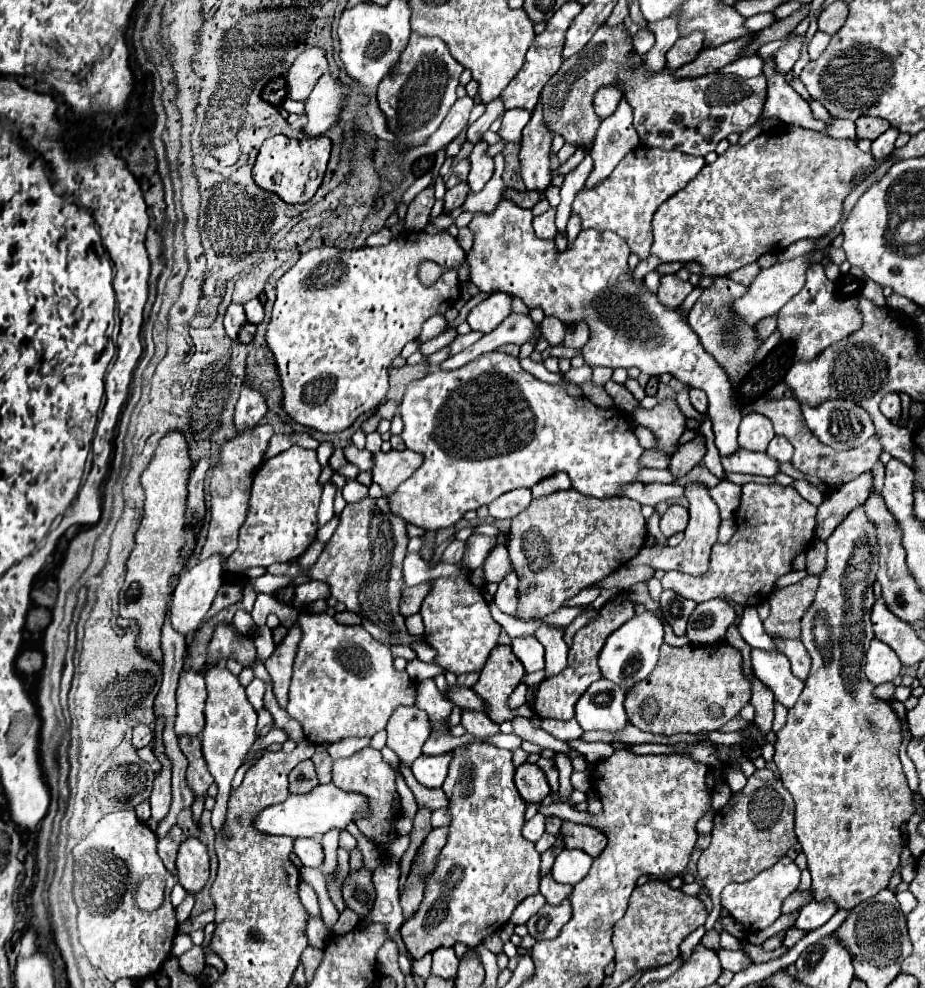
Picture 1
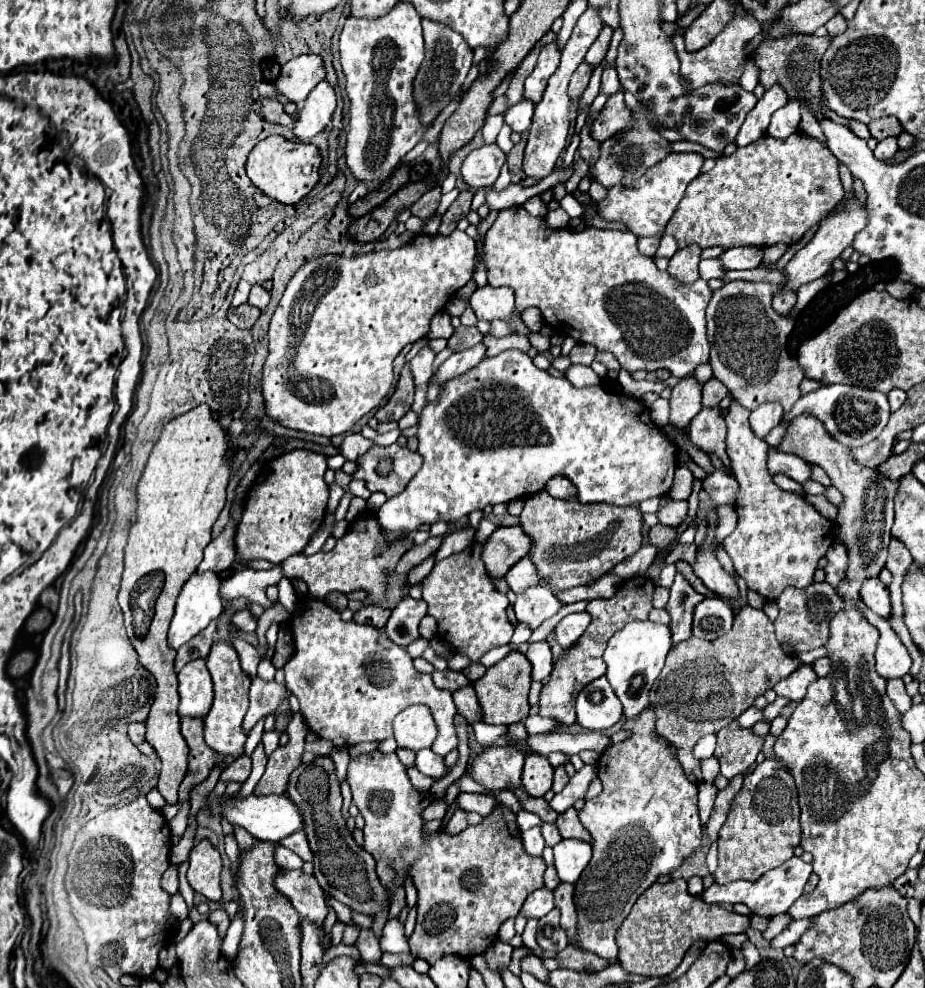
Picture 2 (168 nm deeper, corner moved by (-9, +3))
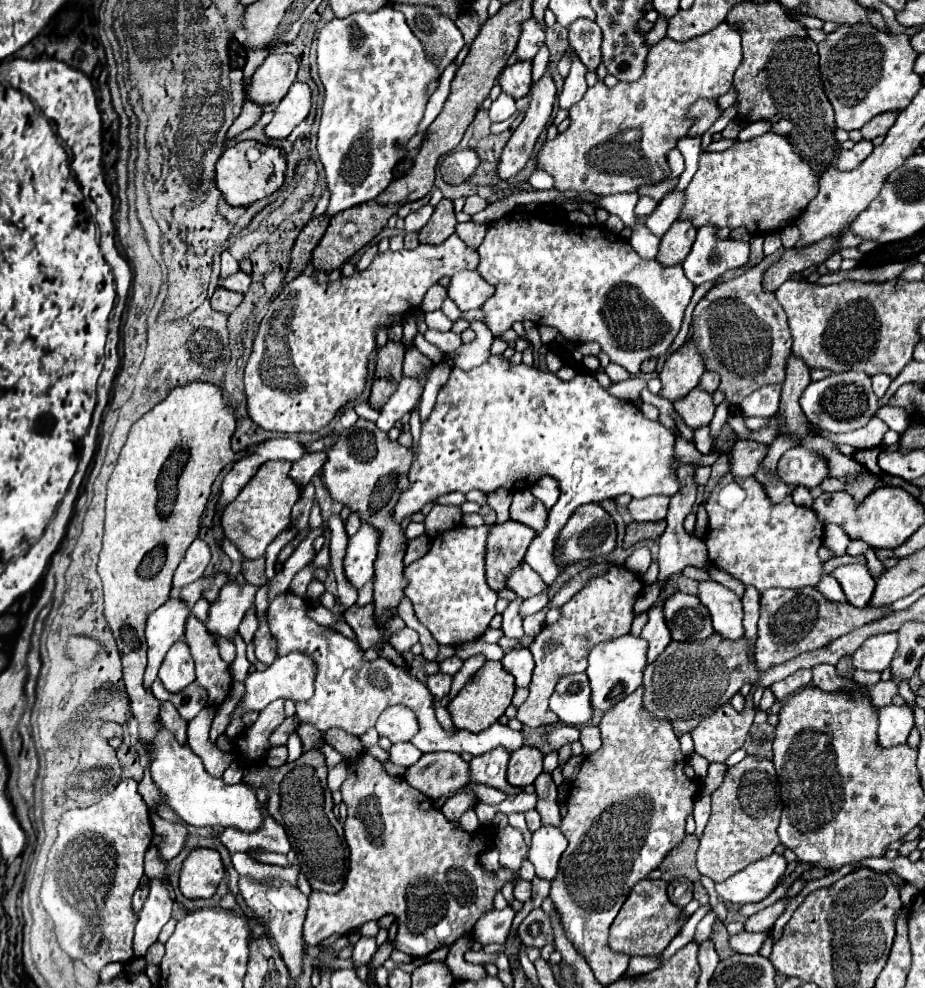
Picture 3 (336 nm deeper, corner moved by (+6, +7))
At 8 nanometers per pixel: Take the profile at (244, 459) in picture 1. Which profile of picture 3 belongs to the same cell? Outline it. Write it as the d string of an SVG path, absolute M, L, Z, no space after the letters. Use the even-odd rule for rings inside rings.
M196 538L192 542L192 546L186 550L186 556L178 564L178 568L174 570L172 592L176 592L182 586L186 586L186 584L202 578L208 562L210 562L210 548L208 548L208 544L204 540Z

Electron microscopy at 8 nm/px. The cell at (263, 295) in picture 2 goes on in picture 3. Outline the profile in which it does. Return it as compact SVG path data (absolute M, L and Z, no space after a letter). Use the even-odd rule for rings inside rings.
M242 270L230 274L228 278L218 278L218 284L226 290L234 290L234 292L240 292L240 294L246 294L248 288L250 288L250 276Z

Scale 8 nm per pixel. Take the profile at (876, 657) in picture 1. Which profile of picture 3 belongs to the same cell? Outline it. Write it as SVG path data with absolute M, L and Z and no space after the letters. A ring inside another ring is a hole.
M896 634L872 636L852 654L852 666L860 668L860 670L882 672L890 666L890 660L896 652L896 646L898 646Z

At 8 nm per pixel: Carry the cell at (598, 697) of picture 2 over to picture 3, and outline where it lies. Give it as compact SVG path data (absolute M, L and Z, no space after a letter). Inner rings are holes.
M586 674L562 676L550 696L550 710L568 726L584 726L592 718L590 684Z

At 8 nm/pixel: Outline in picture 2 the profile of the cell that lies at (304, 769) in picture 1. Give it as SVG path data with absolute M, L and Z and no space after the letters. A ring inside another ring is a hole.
M319 756L311 764L301 764L299 768L295 768L289 780L287 796L301 808L301 814L305 818L305 834L315 854L315 878L319 880L321 888L331 892L335 900L349 906L351 910L369 916L373 920L371 932L375 932L375 936L379 938L383 934L383 924L389 918L389 896L381 880L377 878L373 856L359 848L353 836L347 832L347 824L341 816L343 798L333 760L327 756Z

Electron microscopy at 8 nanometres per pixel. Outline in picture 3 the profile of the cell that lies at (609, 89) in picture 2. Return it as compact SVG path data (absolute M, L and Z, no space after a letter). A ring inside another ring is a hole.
M578 18L568 26L568 40L570 48L578 54L582 64L590 70L596 70L600 64L600 42L602 32L596 22L588 18Z

